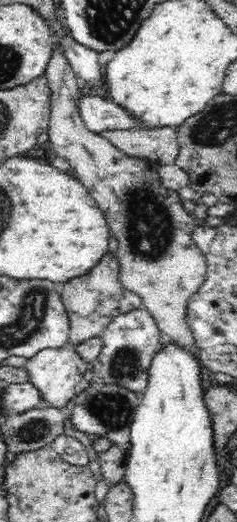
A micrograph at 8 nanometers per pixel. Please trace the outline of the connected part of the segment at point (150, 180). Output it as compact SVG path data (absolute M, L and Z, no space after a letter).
M55 31L53 36L53 52L44 72L44 78L48 81L50 109L47 133L52 148L59 157L68 161L72 167L70 172L72 176L88 190L90 196L96 200L98 208L104 212L108 226L112 230L112 236L116 236L116 240L118 240L119 281L142 300L165 338L171 339L171 342L179 343L179 346L186 346L187 350L191 350L191 353L198 357L200 349L197 348L187 323L189 299L196 294L196 290L200 290L200 286L208 274L206 257L202 255L200 249L196 248L192 239L193 231L198 224L193 220L192 213L183 208L183 200L178 192L169 190L162 185L158 173L160 166L158 162L128 157L108 139L86 128L78 107L80 82L63 53L62 43L59 42L58 34L55 34Z

